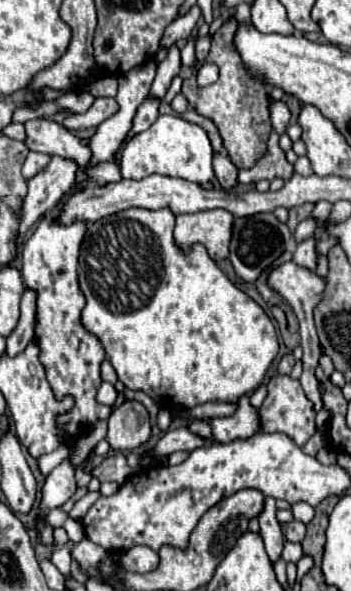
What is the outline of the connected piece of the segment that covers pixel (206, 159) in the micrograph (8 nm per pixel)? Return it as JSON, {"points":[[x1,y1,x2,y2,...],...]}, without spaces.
{"points":[[159,115,159,119,143,133,137,133,121,151,121,175,125,179,143,179,147,175,159,173,167,177,181,177,193,183,207,183,215,179,213,173,213,149,207,133,177,115]]}

